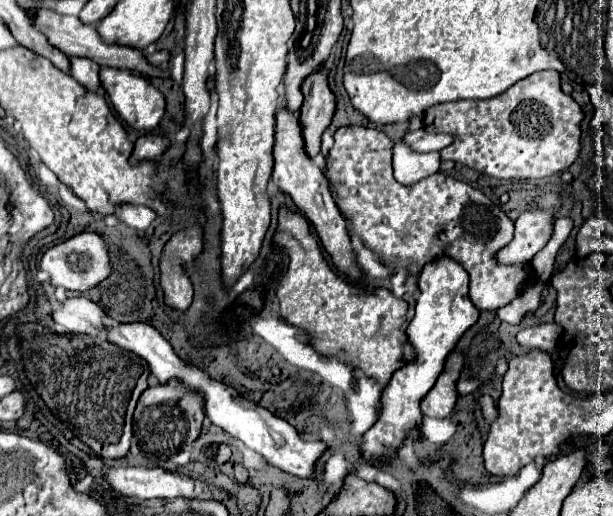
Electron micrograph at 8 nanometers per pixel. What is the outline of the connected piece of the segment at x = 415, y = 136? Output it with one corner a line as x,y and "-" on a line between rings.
424,128
416,132
408,132
404,142
414,148
416,152
430,152
430,150
444,150
448,144
454,142
452,134
428,134

